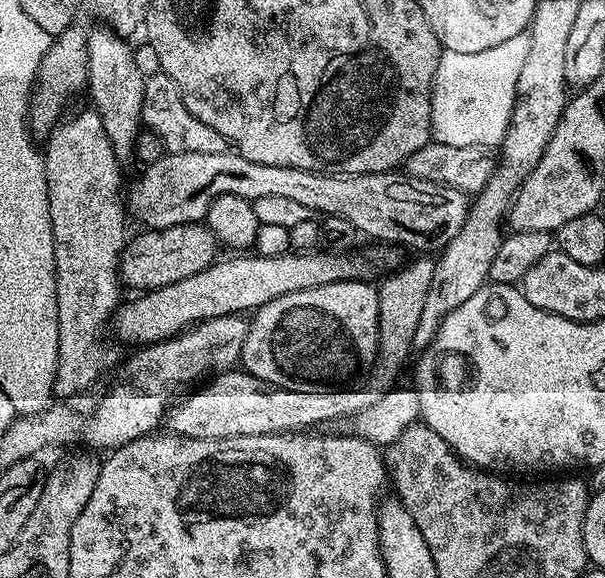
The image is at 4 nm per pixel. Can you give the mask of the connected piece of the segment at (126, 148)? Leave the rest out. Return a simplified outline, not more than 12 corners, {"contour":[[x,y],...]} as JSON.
{"contour":[[88,31],[92,109],[118,159],[143,130],[134,47]]}

